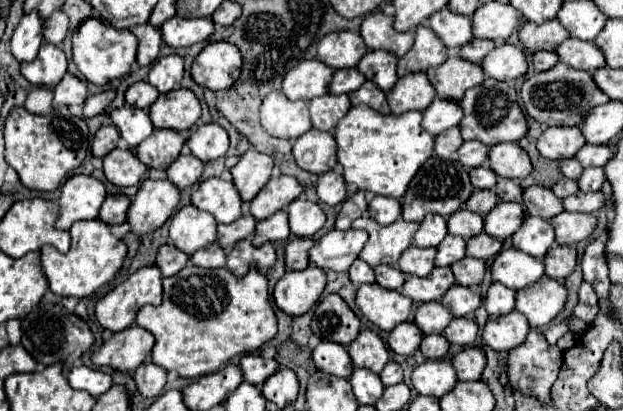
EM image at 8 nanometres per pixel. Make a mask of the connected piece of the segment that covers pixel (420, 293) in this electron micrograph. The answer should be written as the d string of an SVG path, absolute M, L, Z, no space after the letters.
M434 268L426 278L406 276L406 282L400 292L412 298L414 302L432 302L432 300L440 300L454 284L456 280L450 268Z

